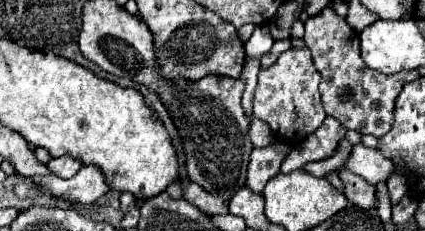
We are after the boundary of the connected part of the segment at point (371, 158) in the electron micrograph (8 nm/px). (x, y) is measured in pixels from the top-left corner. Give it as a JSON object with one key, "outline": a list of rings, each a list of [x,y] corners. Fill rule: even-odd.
{"outline":[[[362,145],[352,147],[346,165],[350,171],[366,179],[370,185],[378,185],[380,181],[386,181],[394,173],[394,167],[388,163],[388,159],[384,159],[384,155],[378,155],[378,151]]]}

